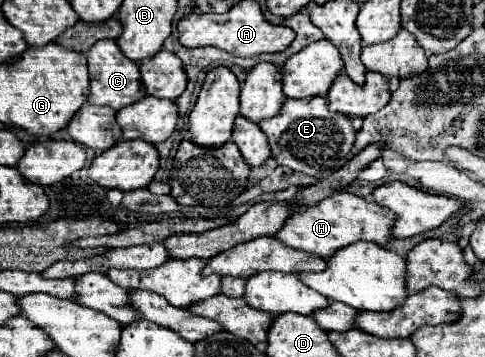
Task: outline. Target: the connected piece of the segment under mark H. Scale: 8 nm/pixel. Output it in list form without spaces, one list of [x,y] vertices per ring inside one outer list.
[[[335,193],[313,207],[297,209],[295,215],[287,219],[287,223],[275,237],[287,247],[309,251],[323,259],[329,259],[337,249],[343,249],[357,241],[371,241],[385,247],[393,237],[391,235],[393,223],[395,223],[395,213],[389,211],[387,207],[371,203],[351,193]]]

